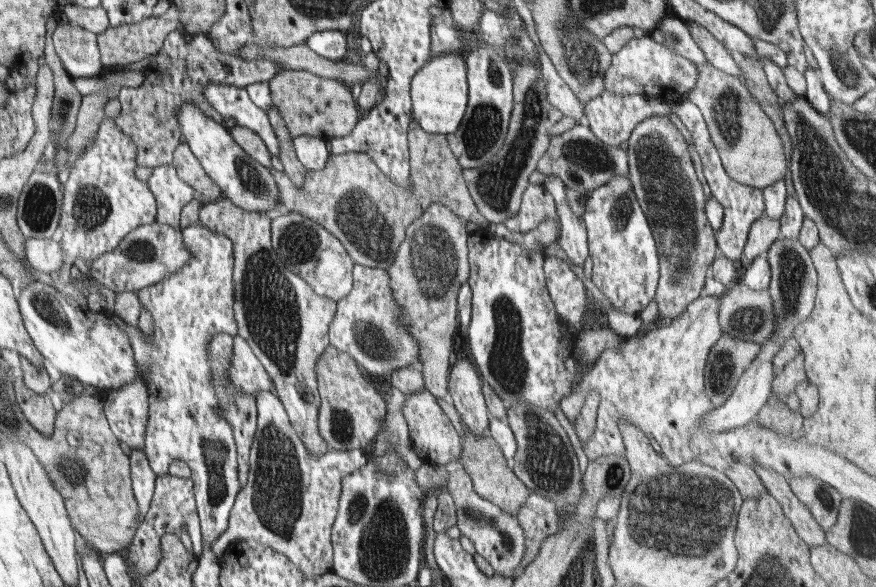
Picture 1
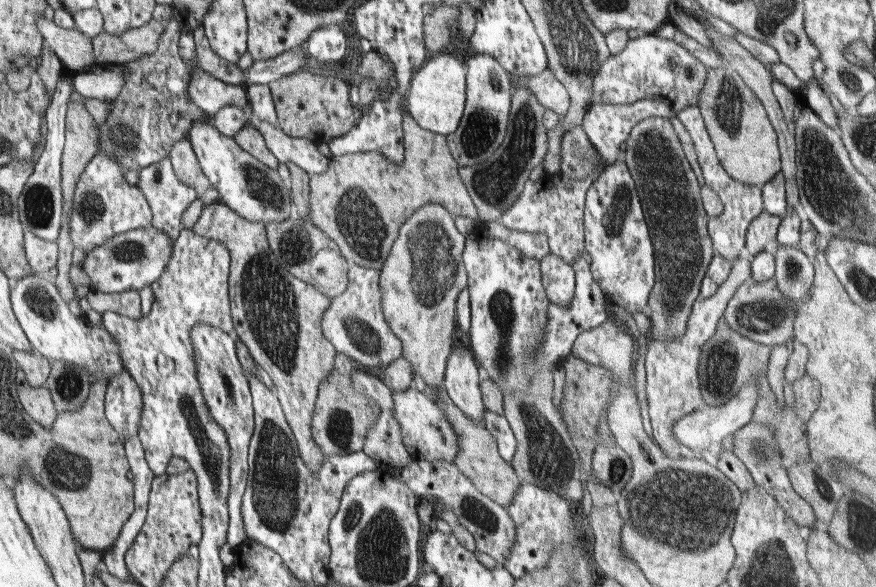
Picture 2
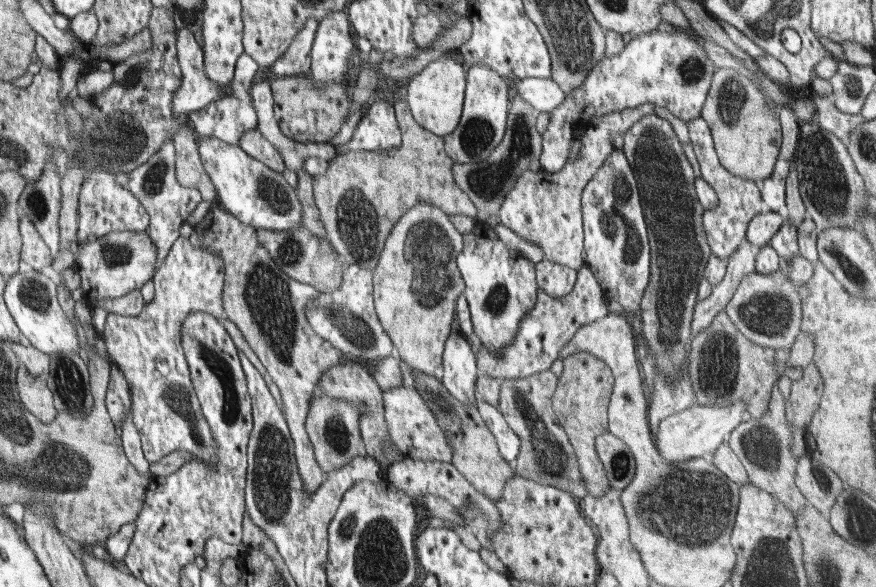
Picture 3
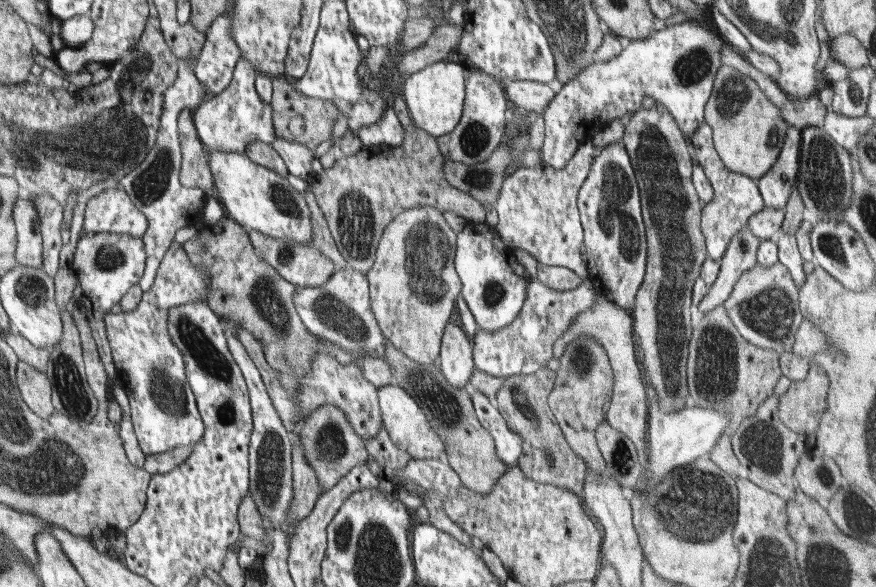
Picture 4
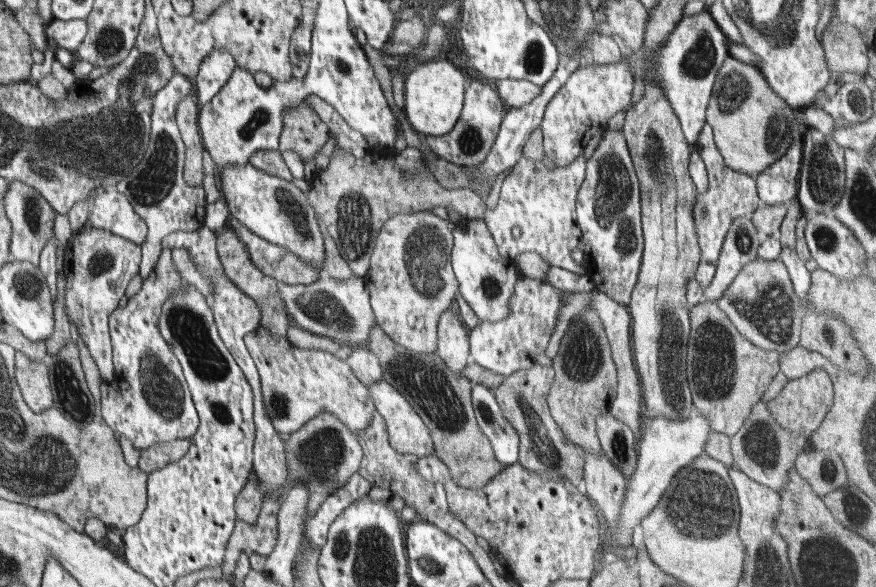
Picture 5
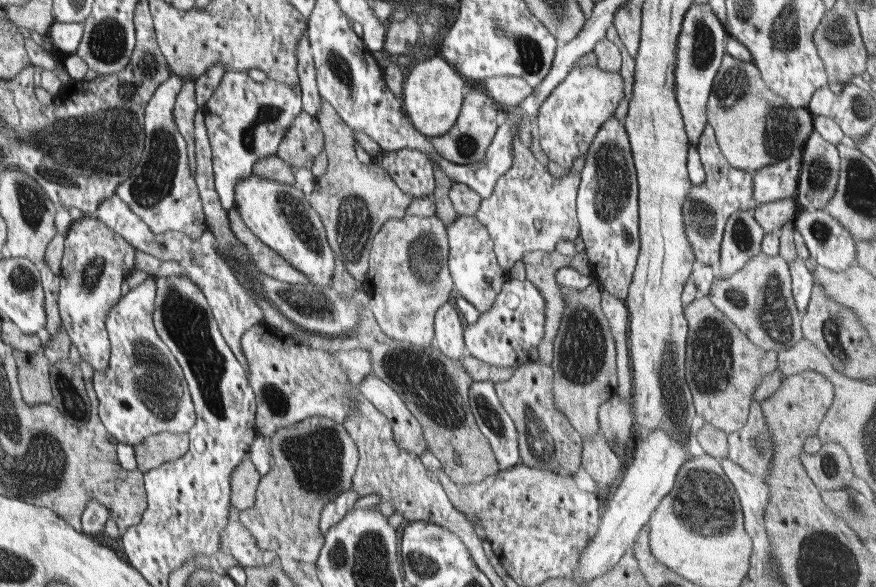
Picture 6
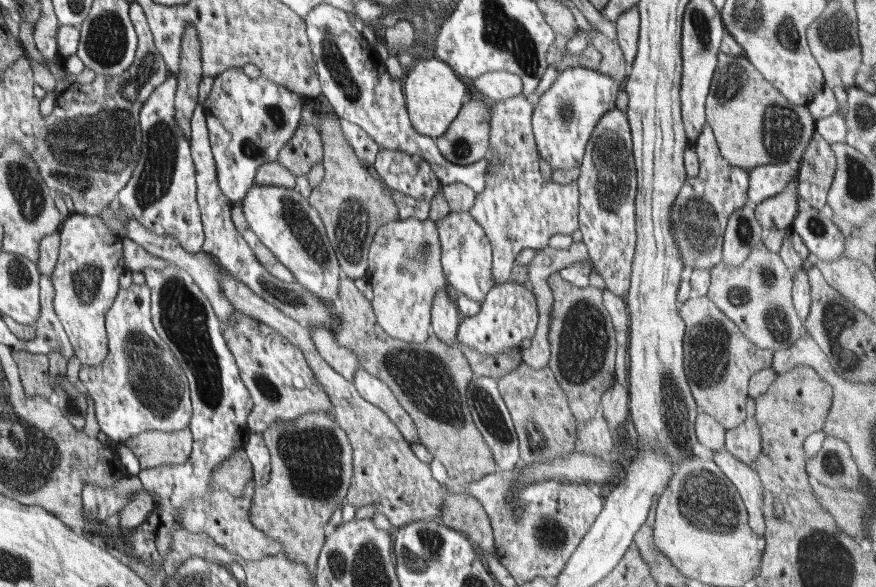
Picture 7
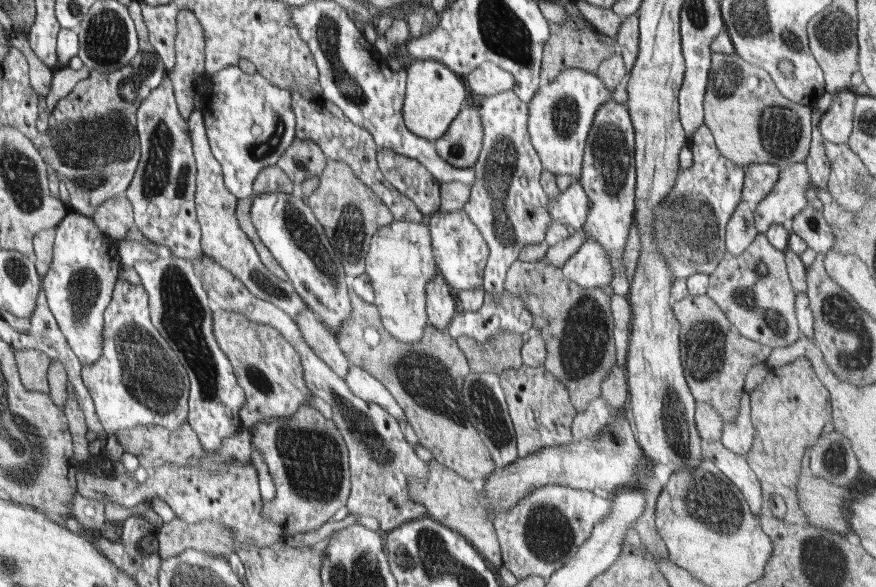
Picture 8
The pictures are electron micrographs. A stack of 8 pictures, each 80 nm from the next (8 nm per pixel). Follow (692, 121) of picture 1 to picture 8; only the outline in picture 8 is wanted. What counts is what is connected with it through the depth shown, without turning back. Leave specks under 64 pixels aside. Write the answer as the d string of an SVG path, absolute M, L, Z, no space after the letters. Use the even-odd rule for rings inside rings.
M702 125L688 144L693 152L693 166L679 168L671 193L654 209L656 246L663 252L672 278L688 278L694 274L712 274L726 250L726 226L738 204L742 202L745 167L734 166L718 150L711 130Z

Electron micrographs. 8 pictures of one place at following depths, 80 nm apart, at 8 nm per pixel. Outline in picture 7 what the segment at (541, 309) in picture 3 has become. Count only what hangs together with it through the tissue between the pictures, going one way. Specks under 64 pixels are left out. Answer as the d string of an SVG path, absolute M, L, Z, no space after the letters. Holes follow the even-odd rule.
M512 280L496 285L488 293L476 316L466 316L456 330L457 343L484 356L498 356L521 347L524 340L534 339L539 321L536 295L524 285Z

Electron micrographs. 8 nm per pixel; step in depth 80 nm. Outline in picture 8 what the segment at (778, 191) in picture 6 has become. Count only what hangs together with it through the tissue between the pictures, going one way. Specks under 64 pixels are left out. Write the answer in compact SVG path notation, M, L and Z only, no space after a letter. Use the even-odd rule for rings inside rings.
M754 163L745 169L742 200L754 207L772 192L780 178L781 167L772 163Z

